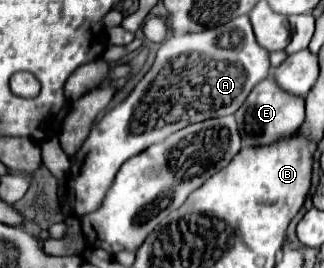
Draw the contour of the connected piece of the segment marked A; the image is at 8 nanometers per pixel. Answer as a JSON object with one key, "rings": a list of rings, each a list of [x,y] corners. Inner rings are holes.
{"rings":[[[247,16],[205,32],[167,36],[149,72],[125,100],[107,110],[99,122],[93,122],[87,140],[73,156],[67,179],[69,212],[73,216],[93,212],[127,158],[193,122],[235,114],[249,92],[267,78],[269,68],[269,52],[257,44]],[[195,96],[199,96],[199,106]]]}

